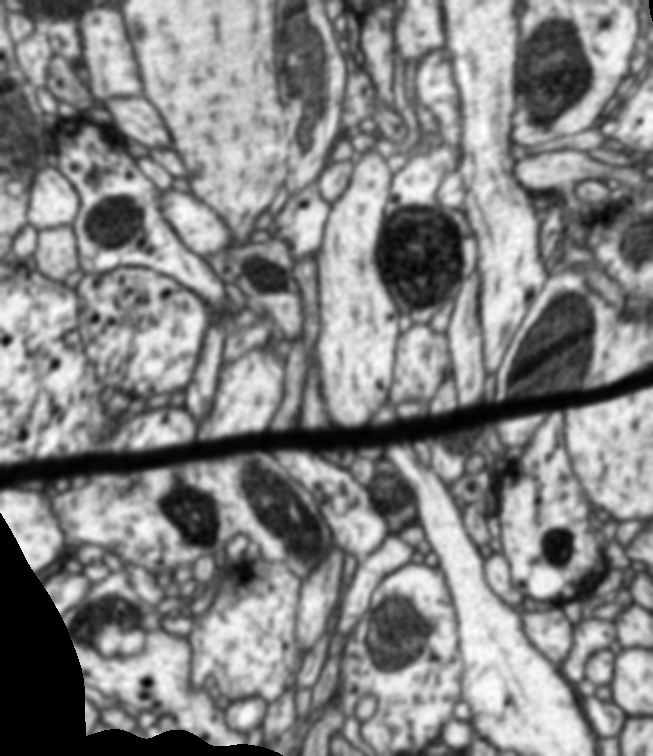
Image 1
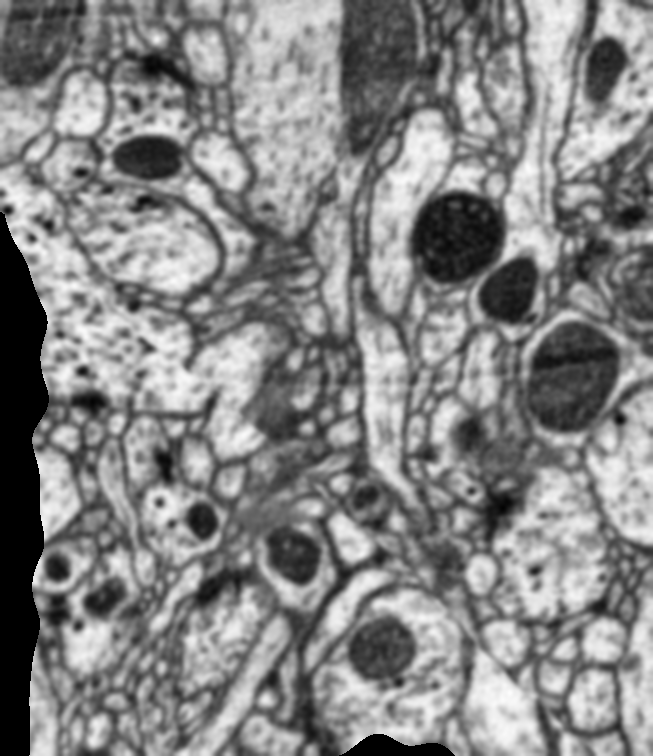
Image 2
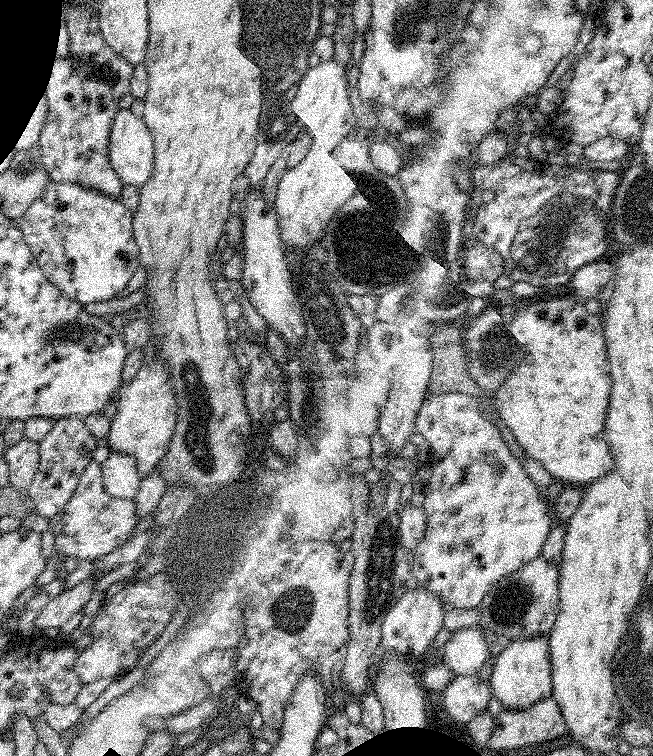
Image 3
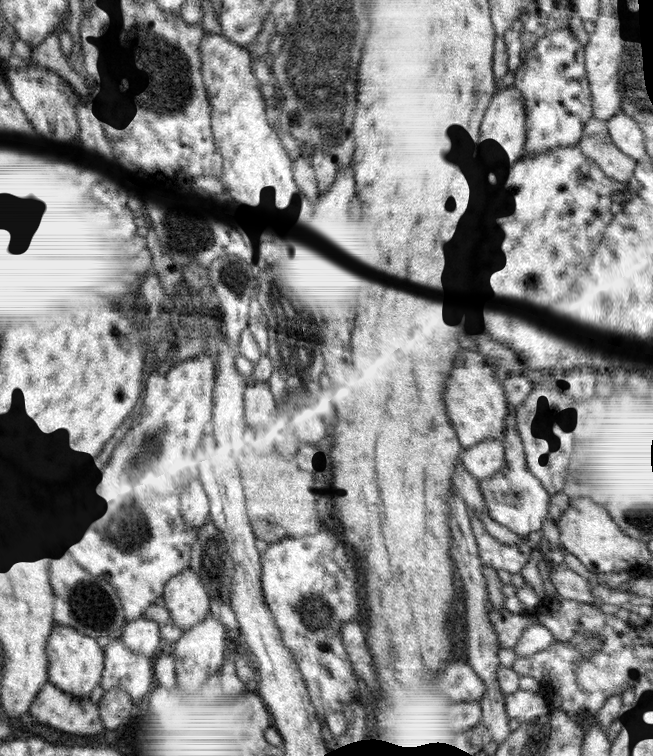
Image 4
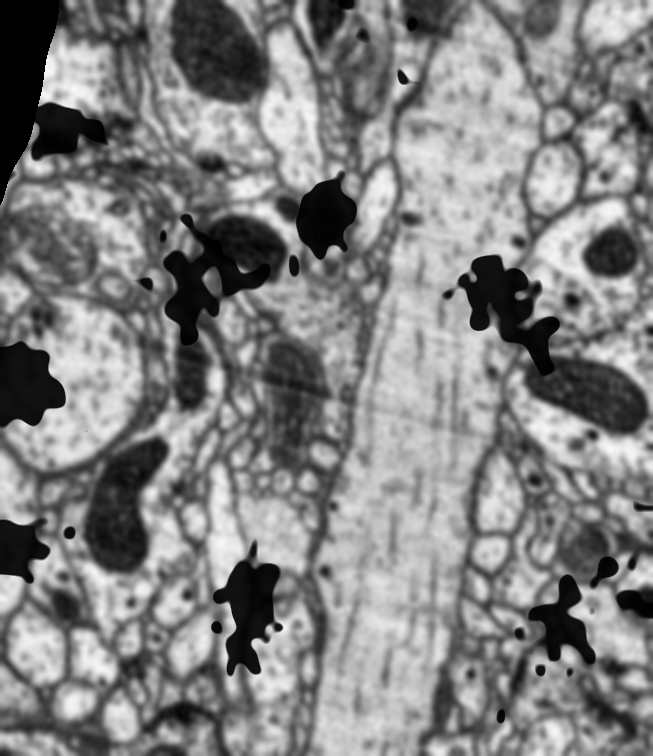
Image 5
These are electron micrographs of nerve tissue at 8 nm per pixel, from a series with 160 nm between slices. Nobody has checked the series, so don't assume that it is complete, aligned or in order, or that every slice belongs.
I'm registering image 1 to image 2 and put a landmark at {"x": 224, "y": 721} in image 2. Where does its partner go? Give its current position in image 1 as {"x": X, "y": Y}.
{"x": 272, "y": 736}

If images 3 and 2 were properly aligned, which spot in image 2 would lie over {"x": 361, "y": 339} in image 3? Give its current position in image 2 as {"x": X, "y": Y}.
{"x": 438, "y": 340}

